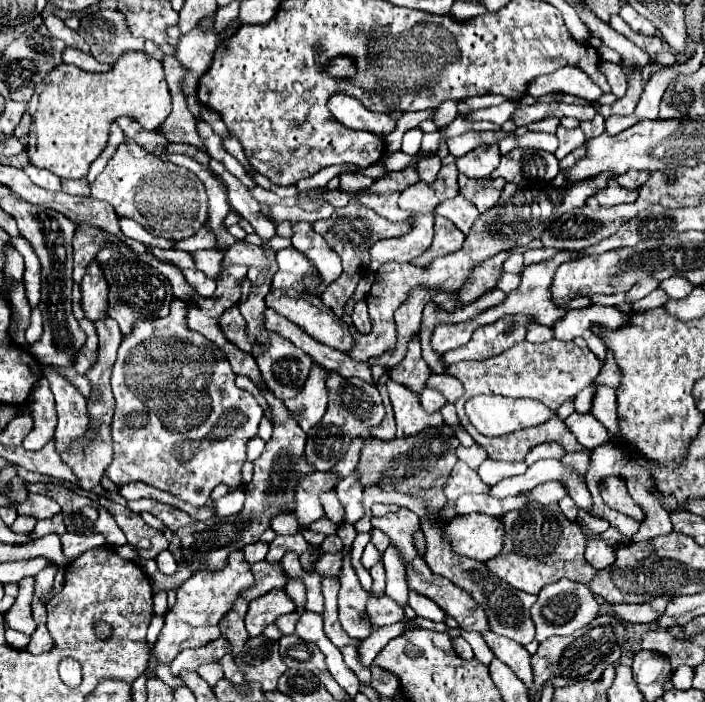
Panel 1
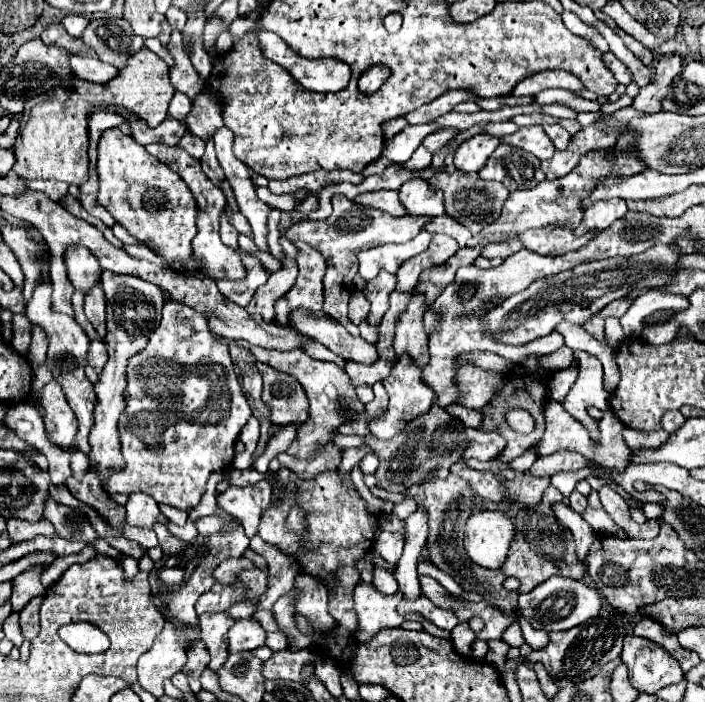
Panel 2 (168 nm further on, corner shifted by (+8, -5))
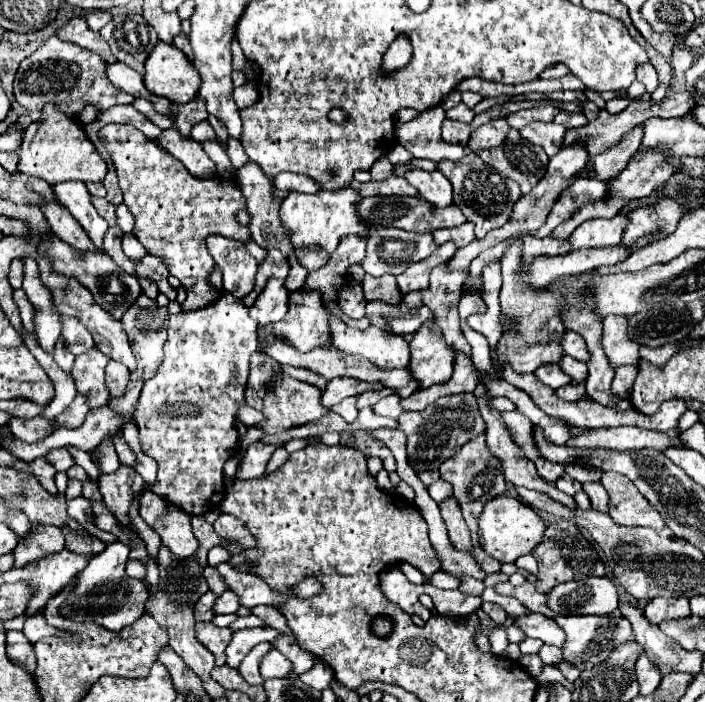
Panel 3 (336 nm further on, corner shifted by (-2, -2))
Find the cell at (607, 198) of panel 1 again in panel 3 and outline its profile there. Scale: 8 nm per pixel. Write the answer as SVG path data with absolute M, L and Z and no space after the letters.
M620 212L614 218L594 218L590 222L580 224L574 230L574 234L568 238L572 244L572 250L618 244L622 240L626 222L628 222L628 216L624 212Z

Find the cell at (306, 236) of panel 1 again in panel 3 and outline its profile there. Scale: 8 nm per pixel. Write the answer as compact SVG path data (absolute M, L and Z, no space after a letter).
M296 290L288 300L288 314L284 320L258 328L260 340L266 336L282 336L290 340L300 352L330 344L328 308L318 290Z

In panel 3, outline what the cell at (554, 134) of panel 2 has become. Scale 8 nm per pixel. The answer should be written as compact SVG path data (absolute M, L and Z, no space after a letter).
M560 112L556 118L554 118L558 124L562 124L564 128L572 130L572 128L580 128L584 124L588 124L586 116L584 114L566 114L566 112Z

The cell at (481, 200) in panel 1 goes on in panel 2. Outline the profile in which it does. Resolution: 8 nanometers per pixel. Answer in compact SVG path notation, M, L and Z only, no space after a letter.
M440 171L430 179L430 185L444 191L446 215L450 215L452 219L458 219L472 233L480 233L488 223L492 223L500 217L502 205L508 199L508 193L510 193L502 183L484 181L484 179L480 179L478 173L476 175L464 175L462 171L454 171L454 173Z

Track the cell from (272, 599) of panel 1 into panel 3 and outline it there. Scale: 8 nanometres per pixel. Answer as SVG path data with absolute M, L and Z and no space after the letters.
M242 628L242 630L236 630L234 636L232 636L232 642L228 644L226 648L226 664L232 666L232 668L238 668L242 658L260 642L274 642L278 640L282 634L274 628Z

